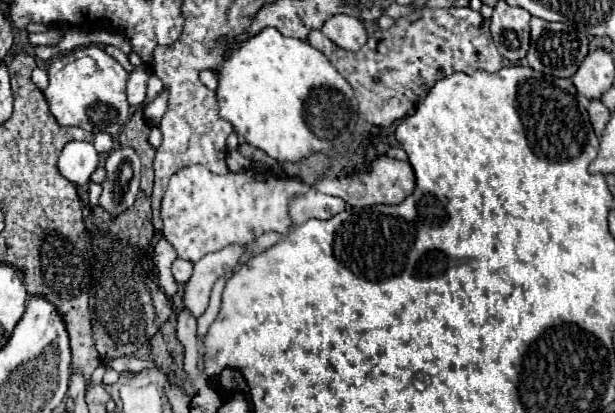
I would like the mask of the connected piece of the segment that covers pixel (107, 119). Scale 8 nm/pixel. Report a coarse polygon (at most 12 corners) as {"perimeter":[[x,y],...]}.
{"perimeter":[[100,46],[48,68],[60,126],[116,136],[128,72]]}

